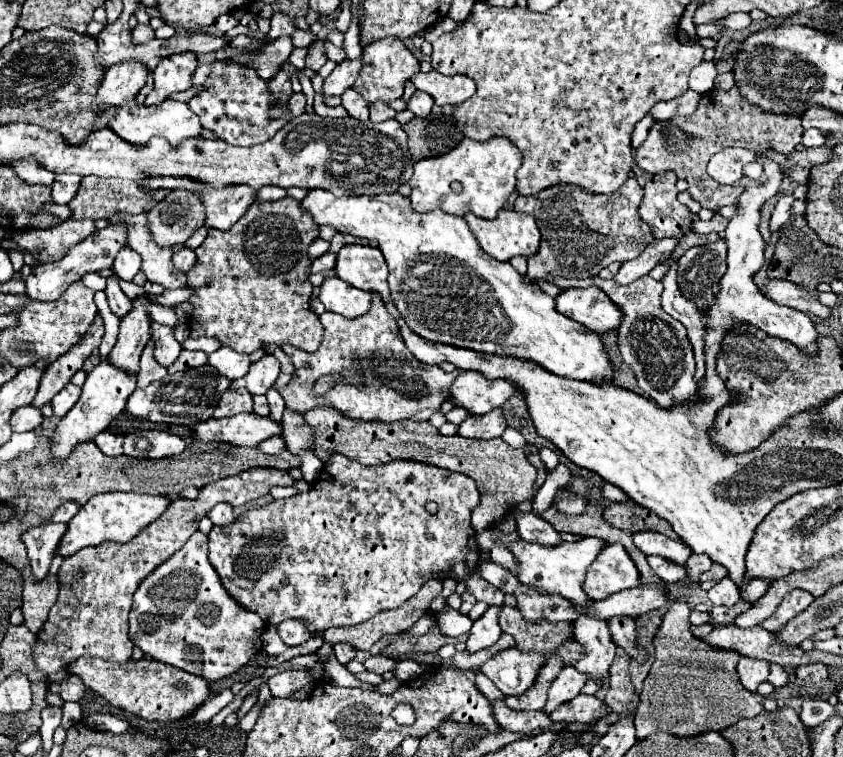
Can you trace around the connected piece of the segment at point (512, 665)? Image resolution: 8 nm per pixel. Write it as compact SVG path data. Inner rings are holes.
M509 648L489 658L481 666L481 672L491 678L505 696L519 696L533 686L537 668L543 662L545 654L529 654L517 648Z

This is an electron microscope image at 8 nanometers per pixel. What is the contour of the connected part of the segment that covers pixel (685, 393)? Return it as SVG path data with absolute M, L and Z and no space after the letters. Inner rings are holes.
M649 274L627 286L619 286L613 280L603 280L599 276L580 280L550 276L547 280L563 289L587 288L597 284L617 306L621 306L621 310L625 312L623 324L617 330L617 344L621 356L625 364L631 366L631 370L635 372L639 388L653 400L657 400L661 408L669 408L673 404L681 404L685 400L695 398L697 384L693 382L693 370L697 366L693 358L693 348L689 346L685 326L681 326L681 322L677 322L661 308L659 296L663 292L663 286L659 280L653 280Z

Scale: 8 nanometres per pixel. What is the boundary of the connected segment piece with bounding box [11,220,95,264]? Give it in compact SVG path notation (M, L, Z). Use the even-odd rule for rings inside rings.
M75 220L45 230L13 232L11 238L21 250L33 256L35 264L45 264L63 258L75 244L81 242L81 238L87 238L91 232L95 232L93 220Z

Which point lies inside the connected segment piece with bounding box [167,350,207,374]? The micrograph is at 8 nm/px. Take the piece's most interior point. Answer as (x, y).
(187, 360)

